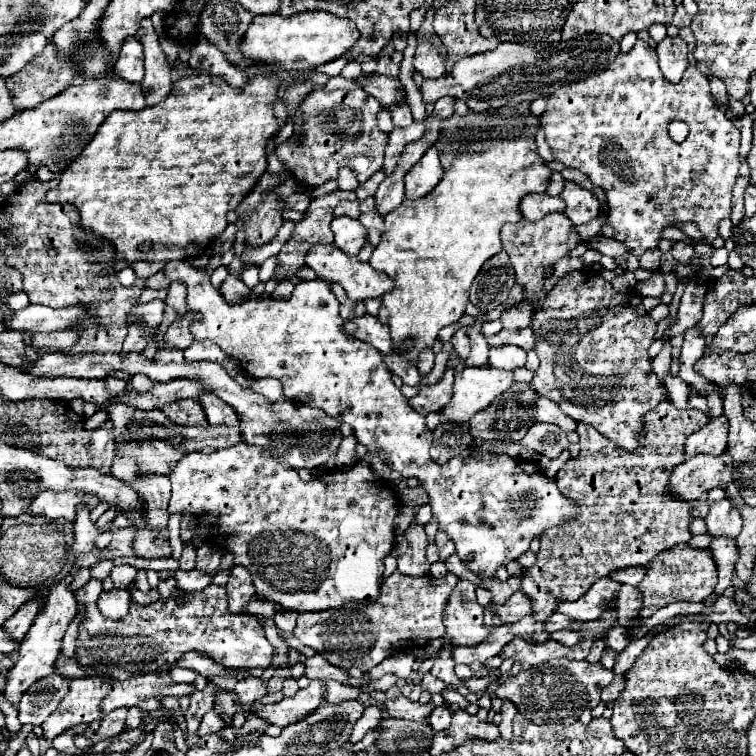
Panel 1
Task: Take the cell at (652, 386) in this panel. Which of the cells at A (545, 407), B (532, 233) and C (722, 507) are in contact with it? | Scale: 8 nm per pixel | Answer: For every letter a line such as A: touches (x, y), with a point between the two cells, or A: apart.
A: touches (559, 407)
B: touches (540, 304)
C: apart

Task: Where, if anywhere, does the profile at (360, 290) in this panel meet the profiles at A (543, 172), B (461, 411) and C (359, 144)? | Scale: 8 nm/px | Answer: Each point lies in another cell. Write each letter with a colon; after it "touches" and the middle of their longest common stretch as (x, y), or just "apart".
A: touches (386, 275)
B: apart
C: apart

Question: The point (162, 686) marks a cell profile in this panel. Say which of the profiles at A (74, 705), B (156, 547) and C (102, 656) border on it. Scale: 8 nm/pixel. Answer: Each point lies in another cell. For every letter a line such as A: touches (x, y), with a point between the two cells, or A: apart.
A: touches (100, 704)
B: apart
C: touches (134, 676)

